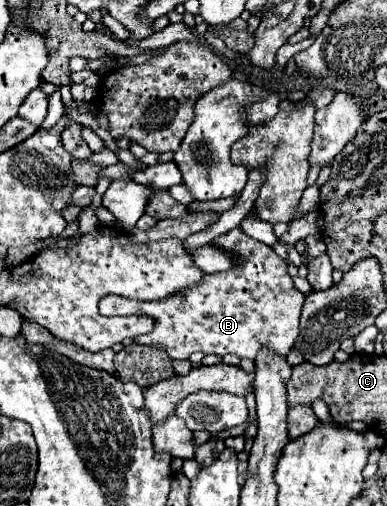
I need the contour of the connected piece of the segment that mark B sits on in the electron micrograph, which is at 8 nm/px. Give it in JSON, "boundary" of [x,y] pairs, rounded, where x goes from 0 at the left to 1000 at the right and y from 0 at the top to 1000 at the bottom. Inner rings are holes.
{"boundary":[[[599,453],[584,464],[568,464],[548,476],[548,484],[589,496],[610,512],[610,528],[558,540],[558,543],[527,543],[506,567],[486,567],[486,575],[470,575],[465,583],[439,583],[434,591],[413,595],[351,595],[326,591],[310,583],[279,583],[258,591],[258,619],[269,626],[295,623],[382,623],[398,630],[398,654],[382,662],[362,662],[351,678],[367,682],[398,682],[424,690],[444,709],[486,709],[501,694],[517,698],[548,698],[579,706],[584,698],[605,698],[615,706],[661,709],[661,698],[677,686],[693,686],[724,702],[744,702],[755,690],[765,666],[770,666],[770,630],[786,599],[786,583],[755,563],[755,547],[744,543],[734,512],[724,512],[693,484],[641,468],[625,453]]]}

